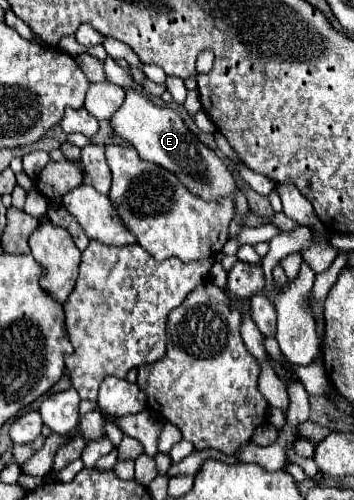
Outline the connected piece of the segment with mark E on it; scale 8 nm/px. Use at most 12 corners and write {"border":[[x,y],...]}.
{"border":[[110,56],[124,88],[110,118],[144,160],[172,170],[204,200],[234,196],[234,178],[176,110],[136,92]]}

